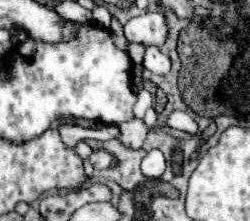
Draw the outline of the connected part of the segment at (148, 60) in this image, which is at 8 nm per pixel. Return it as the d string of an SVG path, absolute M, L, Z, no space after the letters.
M149 47L145 53L143 67L155 75L165 75L171 69L171 61L169 61L169 55L163 53L159 47Z

